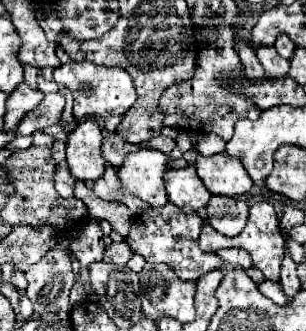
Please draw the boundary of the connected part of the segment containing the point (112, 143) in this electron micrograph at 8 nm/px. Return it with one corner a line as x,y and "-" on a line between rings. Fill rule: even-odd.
112,132
112,134
108,134
108,138
104,140
104,144
102,144
102,156
112,164
112,166
118,166
118,164
122,164
122,160
130,154
130,152
134,152
134,148
138,150
138,146
134,146
134,144
126,144
124,140
122,140
122,136
118,136
116,132

